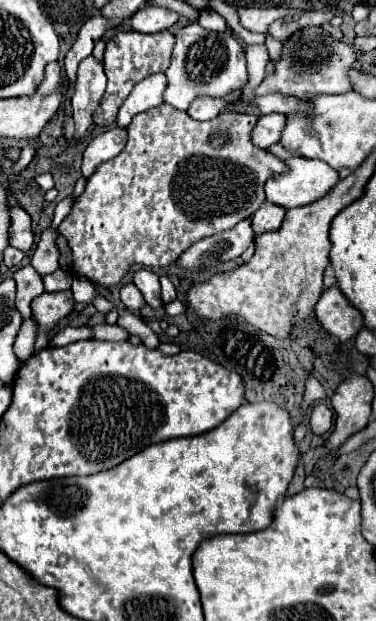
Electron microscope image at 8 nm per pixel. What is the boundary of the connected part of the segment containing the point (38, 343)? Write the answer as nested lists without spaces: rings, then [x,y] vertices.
[[[63,290],[63,292],[43,292],[41,296],[37,296],[33,302],[31,302],[31,308],[33,308],[33,316],[39,324],[39,334],[37,334],[37,340],[35,340],[35,352],[47,348],[49,344],[49,338],[47,338],[47,332],[61,320],[65,318],[71,308],[73,308],[73,294],[71,290]]]

